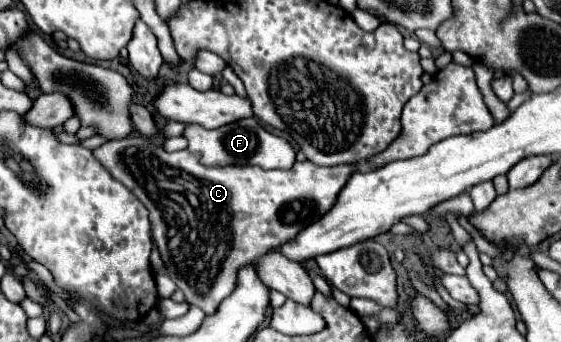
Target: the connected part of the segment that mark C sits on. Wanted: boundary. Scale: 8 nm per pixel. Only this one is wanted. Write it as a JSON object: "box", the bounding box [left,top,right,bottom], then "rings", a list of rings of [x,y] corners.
{"box":[93,135,355,315],"rings":[[[141,135],[113,139],[103,147],[93,151],[95,157],[111,171],[115,179],[127,185],[149,209],[151,231],[161,253],[165,273],[175,281],[175,285],[185,293],[185,301],[213,315],[221,301],[229,297],[237,285],[237,271],[253,263],[263,251],[285,245],[295,239],[295,235],[321,219],[337,201],[339,191],[345,187],[347,179],[353,175],[355,165],[335,165],[319,167],[311,161],[295,163],[291,169],[261,169],[261,167],[203,167],[195,155],[187,149],[177,153],[167,153],[163,147],[153,145]]]}

